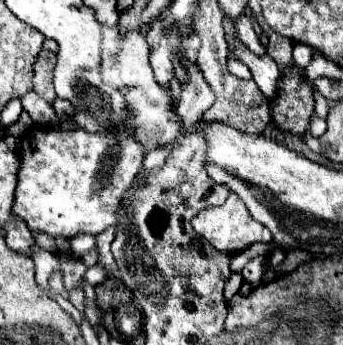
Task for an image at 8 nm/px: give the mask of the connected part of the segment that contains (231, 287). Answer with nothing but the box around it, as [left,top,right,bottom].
[223,273,243,302]

